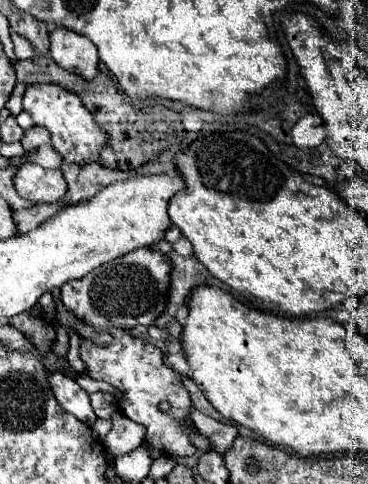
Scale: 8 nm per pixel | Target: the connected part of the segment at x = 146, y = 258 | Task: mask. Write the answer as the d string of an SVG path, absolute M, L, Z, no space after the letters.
M142 247L134 253L126 253L118 261L110 261L110 265L102 265L102 269L94 269L94 273L78 281L62 285L62 303L96 329L150 327L168 305L170 273L172 265L164 253Z

